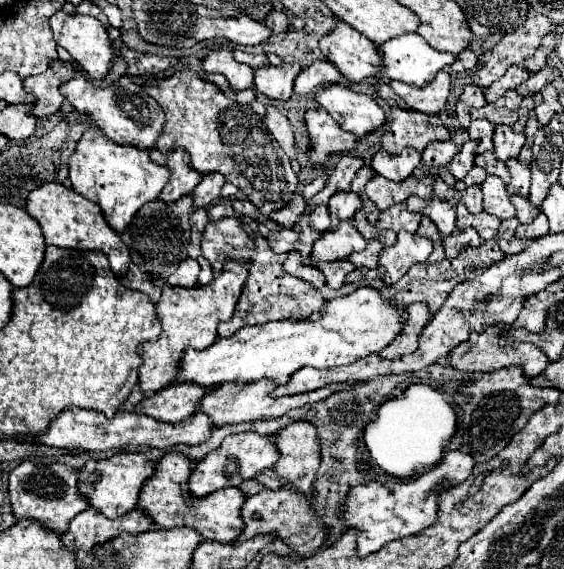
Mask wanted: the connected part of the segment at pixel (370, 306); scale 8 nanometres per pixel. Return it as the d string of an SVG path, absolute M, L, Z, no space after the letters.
M359 287L347 297L327 301L323 311L313 313L307 319L283 319L269 321L265 325L243 327L233 337L217 339L203 351L187 349L177 381L195 381L203 387L211 387L217 383L249 383L267 377L285 385L289 377L301 367L329 369L349 365L371 353L379 353L397 337L403 321L403 307L391 305L371 287Z

